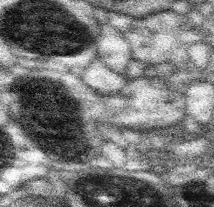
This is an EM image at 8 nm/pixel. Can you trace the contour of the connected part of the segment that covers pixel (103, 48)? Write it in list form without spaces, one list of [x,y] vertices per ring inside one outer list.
[[[105,22],[105,24],[100,24],[100,26],[100,34],[96,40],[98,57],[111,70],[125,75],[129,63],[134,59],[130,42],[125,37],[125,34],[115,30],[110,22]]]

